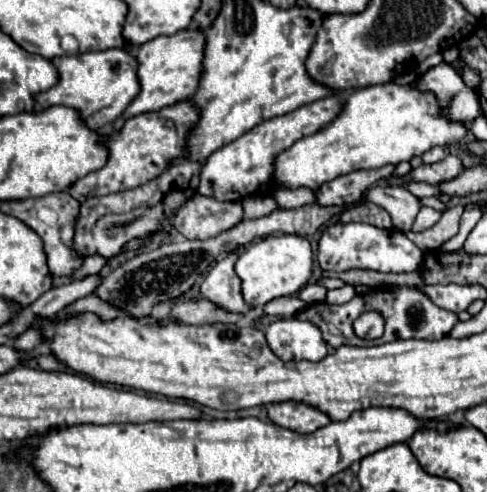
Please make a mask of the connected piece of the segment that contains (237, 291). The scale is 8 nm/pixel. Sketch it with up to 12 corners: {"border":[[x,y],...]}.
{"border":[[246,247],[228,253],[202,281],[202,297],[244,313],[242,281],[234,271]]}

